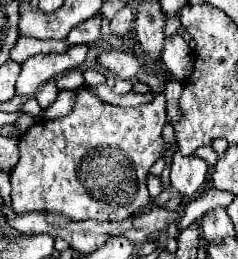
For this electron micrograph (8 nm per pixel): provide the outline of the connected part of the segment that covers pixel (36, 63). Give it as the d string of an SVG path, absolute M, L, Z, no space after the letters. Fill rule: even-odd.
M87 45L69 47L63 53L49 53L49 55L33 55L23 63L23 69L17 79L17 93L19 95L35 95L45 81L59 77L71 69L77 69L87 55Z

